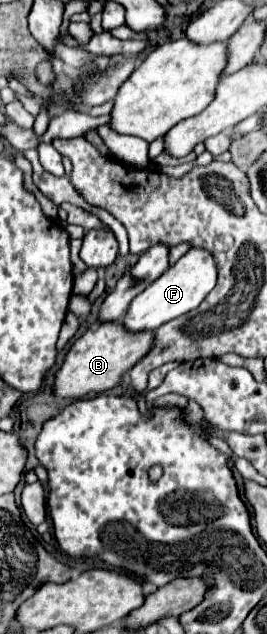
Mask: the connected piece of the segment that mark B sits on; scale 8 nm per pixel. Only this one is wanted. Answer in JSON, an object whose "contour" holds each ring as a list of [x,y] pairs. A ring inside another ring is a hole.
{"contour":[[[105,321],[99,323],[97,329],[87,329],[69,349],[65,355],[63,367],[55,375],[55,395],[59,397],[85,397],[85,395],[95,395],[107,389],[113,389],[119,385],[123,373],[131,371],[153,347],[155,333],[153,331],[127,331],[123,323],[115,321]]]}

